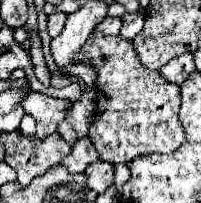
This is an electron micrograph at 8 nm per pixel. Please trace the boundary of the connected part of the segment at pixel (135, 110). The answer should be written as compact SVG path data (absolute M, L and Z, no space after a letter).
M91 36L77 60L97 70L97 116L89 126L89 138L101 160L129 164L141 154L173 154L181 146L185 132L177 118L179 86L163 80L159 70L145 68L129 40L121 40L121 36Z

